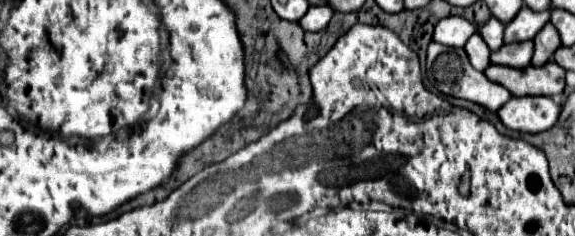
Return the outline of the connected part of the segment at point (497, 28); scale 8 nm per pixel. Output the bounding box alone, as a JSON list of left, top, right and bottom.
[479,19,503,51]

